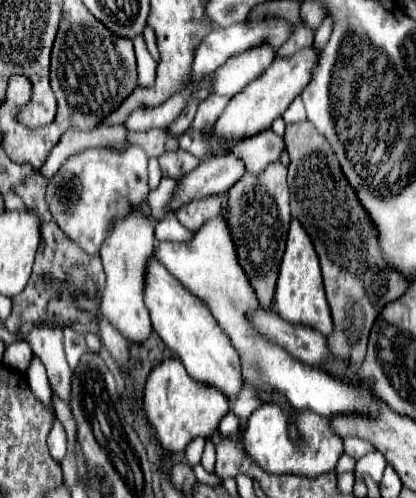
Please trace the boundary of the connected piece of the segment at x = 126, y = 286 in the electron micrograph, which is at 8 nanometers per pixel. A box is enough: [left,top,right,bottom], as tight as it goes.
[99,210,153,344]

